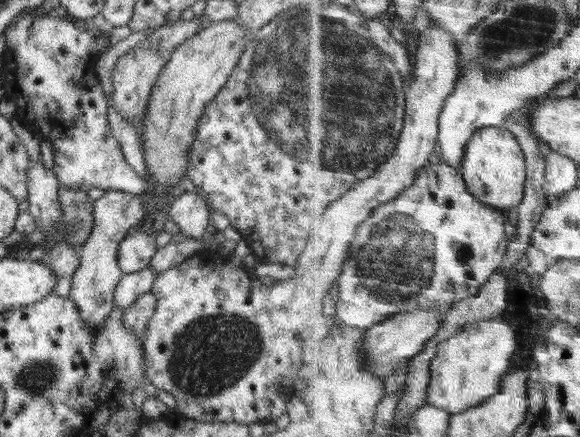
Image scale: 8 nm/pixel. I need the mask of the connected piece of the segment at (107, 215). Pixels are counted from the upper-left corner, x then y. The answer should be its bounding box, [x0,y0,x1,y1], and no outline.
[68,190,147,329]

